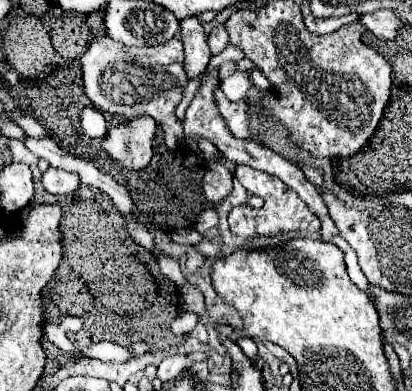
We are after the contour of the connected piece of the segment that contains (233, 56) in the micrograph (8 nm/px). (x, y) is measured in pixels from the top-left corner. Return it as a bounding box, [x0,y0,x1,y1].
[216,44,244,64]

